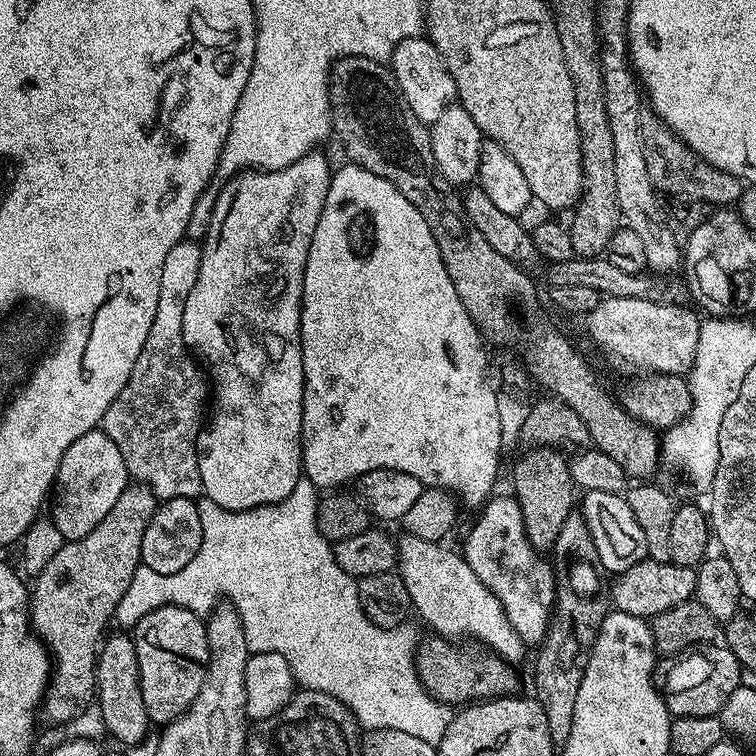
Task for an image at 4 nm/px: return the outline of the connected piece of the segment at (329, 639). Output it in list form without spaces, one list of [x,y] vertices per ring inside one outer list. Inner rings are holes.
[[[302,478],[294,486],[294,490],[290,490],[290,494],[286,494],[286,498],[282,498],[282,502],[267,504],[261,508],[251,508],[245,512],[231,512],[222,506],[218,506],[218,502],[207,498],[201,499],[199,505],[200,517],[202,518],[202,546],[198,546],[198,554],[194,554],[194,558],[190,558],[190,563],[182,566],[182,570],[178,570],[178,574],[158,574],[158,570],[150,570],[143,566],[137,568],[126,594],[122,594],[122,602],[118,602],[114,617],[115,623],[120,623],[124,627],[121,629],[124,630],[135,629],[138,621],[146,618],[146,614],[150,614],[150,610],[158,610],[163,604],[182,606],[193,612],[195,616],[207,618],[216,611],[221,603],[220,596],[225,596],[228,599],[225,601],[235,608],[238,615],[240,615],[249,653],[273,652],[274,654],[282,654],[282,658],[286,658],[286,662],[290,662],[292,677],[296,679],[296,683],[301,689],[313,694],[321,692],[322,694],[330,694],[330,698],[338,698],[338,702],[342,702],[354,713],[356,722],[361,729],[390,728],[392,730],[403,730],[406,734],[414,734],[414,738],[422,738],[422,742],[430,742],[439,746],[442,742],[442,734],[446,734],[446,726],[450,726],[452,721],[454,708],[453,705],[443,704],[440,700],[434,699],[425,690],[420,675],[416,672],[415,655],[418,651],[418,639],[416,640],[415,626],[412,625],[412,622],[405,622],[399,624],[396,628],[379,628],[370,622],[370,618],[366,618],[366,614],[362,610],[362,602],[358,602],[356,580],[350,574],[346,574],[346,570],[342,570],[342,566],[338,566],[338,562],[332,553],[332,544],[318,530],[318,522],[316,521],[317,503],[318,489],[307,478]]]

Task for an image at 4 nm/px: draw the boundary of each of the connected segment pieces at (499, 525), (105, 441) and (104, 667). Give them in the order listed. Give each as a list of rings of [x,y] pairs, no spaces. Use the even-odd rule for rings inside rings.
[[[493,495],[483,505],[476,525],[468,532],[468,541],[462,547],[464,561],[482,578],[485,586],[502,602],[502,610],[523,638],[525,645],[536,646],[544,639],[556,603],[556,574],[551,563],[543,560],[533,548],[524,529],[524,519],[515,495]]]
[[[103,429],[87,431],[77,441],[70,444],[59,463],[59,474],[52,491],[52,511],[50,517],[66,542],[81,540],[90,534],[130,482],[125,459],[121,451]]]
[[[109,635],[98,649],[94,700],[97,705],[100,703],[100,720],[104,723],[105,730],[125,746],[133,746],[149,735],[150,721],[142,702],[136,641],[131,635],[120,635],[124,636]]]

